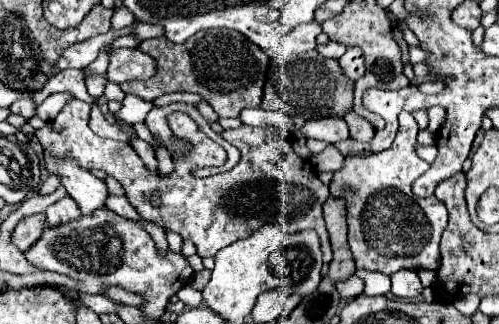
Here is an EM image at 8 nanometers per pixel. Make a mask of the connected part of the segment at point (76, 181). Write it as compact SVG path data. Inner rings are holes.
M46 156L46 168L50 174L56 174L62 178L62 186L66 186L68 194L78 204L82 214L90 214L106 206L106 198L110 196L110 192L104 180L98 180L88 170L68 160L58 162Z

